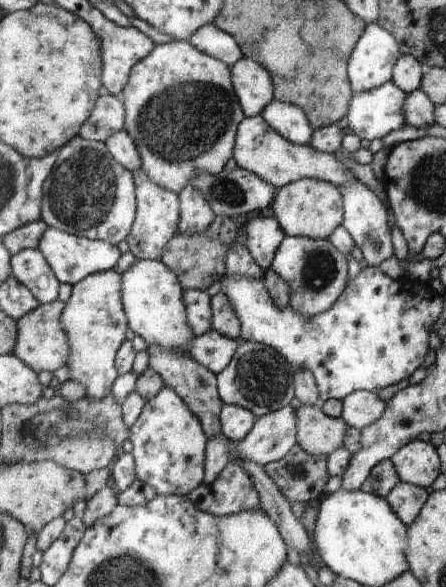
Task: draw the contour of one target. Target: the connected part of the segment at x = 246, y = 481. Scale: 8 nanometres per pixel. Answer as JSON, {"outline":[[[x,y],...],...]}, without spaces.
{"outline":[[[233,460],[209,483],[197,486],[187,497],[201,511],[223,517],[242,511],[259,511],[263,506],[252,475]]]}

